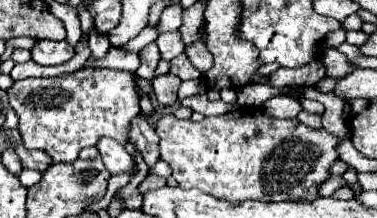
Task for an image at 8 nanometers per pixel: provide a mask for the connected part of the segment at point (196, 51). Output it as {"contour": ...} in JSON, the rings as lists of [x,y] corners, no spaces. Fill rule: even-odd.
{"contour":[[[193,42],[191,46],[185,48],[189,60],[193,62],[193,66],[201,72],[201,74],[207,74],[209,68],[213,68],[213,56],[209,54],[209,50],[205,48],[205,44],[201,42]]]}

